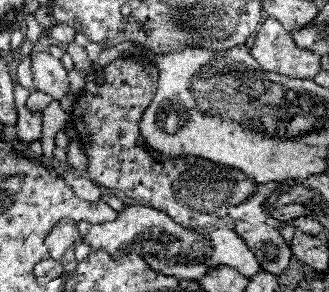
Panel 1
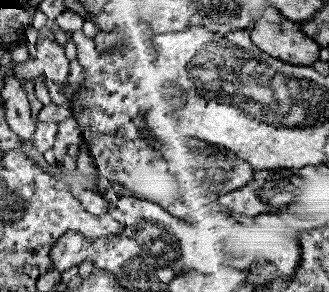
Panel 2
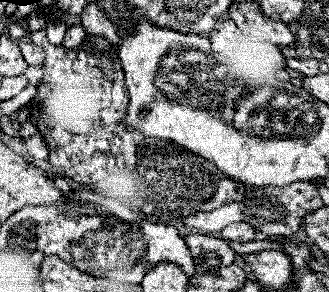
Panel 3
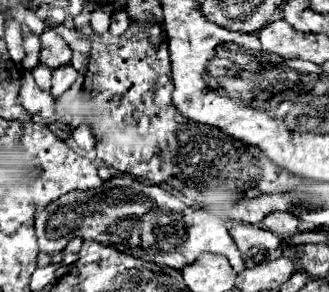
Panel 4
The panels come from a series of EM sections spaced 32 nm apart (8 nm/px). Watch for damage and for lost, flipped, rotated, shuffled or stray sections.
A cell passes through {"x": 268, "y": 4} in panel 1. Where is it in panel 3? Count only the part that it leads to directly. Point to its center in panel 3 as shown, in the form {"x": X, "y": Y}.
{"x": 249, "y": 19}

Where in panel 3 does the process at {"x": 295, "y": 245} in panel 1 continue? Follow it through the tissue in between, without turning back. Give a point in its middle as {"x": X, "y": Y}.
{"x": 271, "y": 267}

